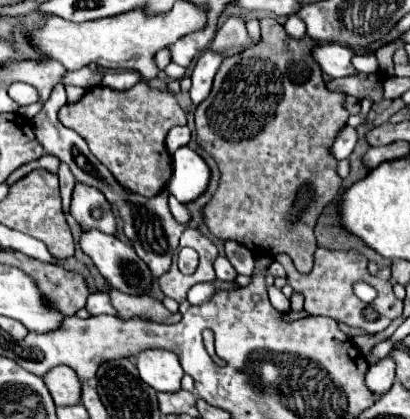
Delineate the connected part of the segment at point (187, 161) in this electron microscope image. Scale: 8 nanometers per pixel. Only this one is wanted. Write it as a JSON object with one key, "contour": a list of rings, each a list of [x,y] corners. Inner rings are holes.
{"contour":[[[180,147],[174,155],[174,173],[166,189],[180,201],[196,201],[210,183],[210,169],[206,161],[190,147]]]}

